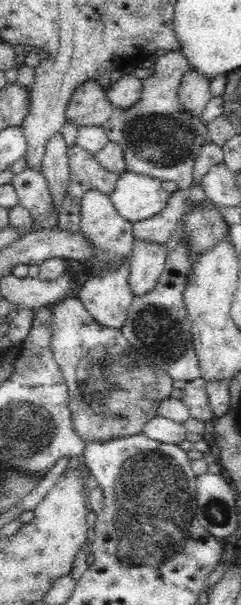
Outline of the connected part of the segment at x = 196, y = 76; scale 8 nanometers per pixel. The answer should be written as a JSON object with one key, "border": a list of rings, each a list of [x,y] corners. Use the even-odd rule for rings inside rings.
{"border":[[[190,68],[183,75],[177,92],[185,111],[190,115],[201,116],[206,103],[212,97],[210,77]]]}

